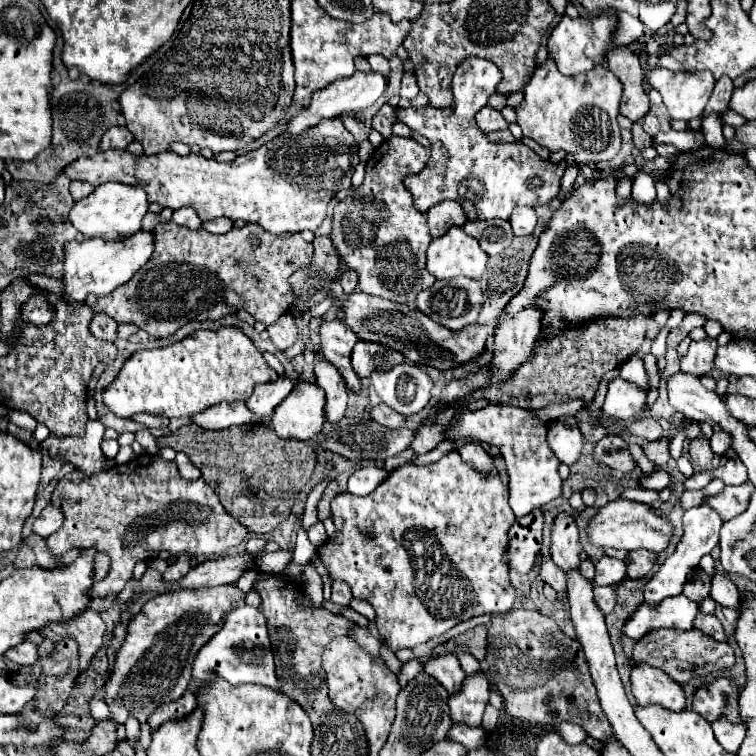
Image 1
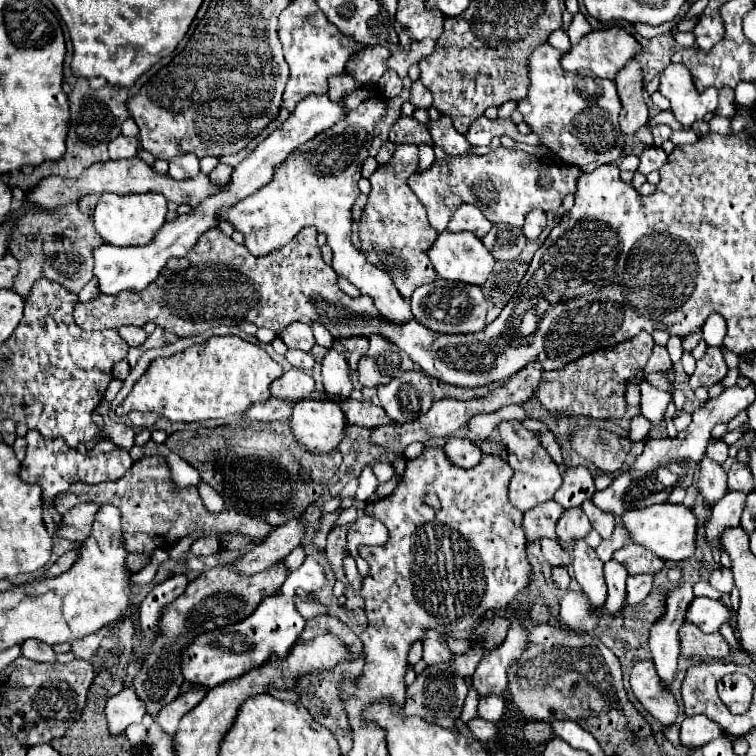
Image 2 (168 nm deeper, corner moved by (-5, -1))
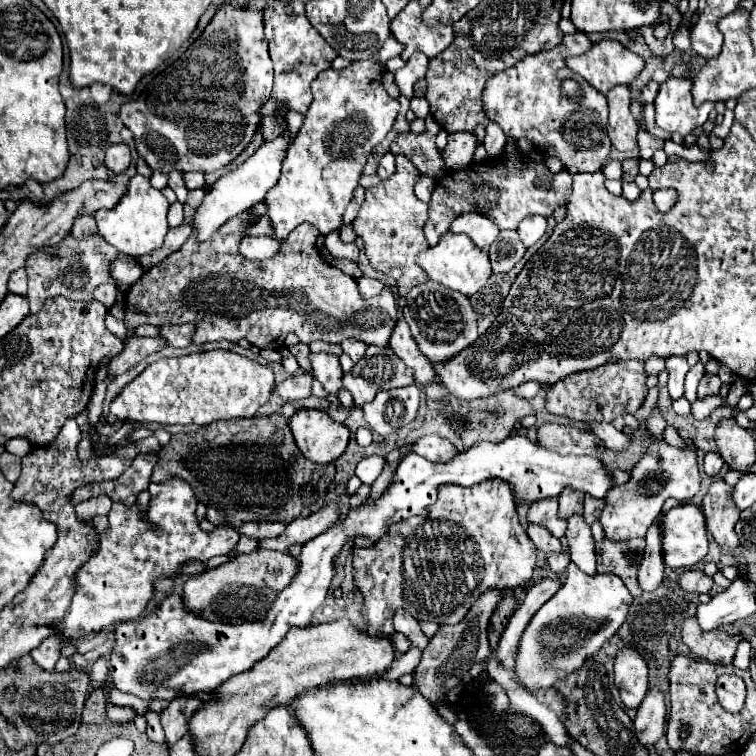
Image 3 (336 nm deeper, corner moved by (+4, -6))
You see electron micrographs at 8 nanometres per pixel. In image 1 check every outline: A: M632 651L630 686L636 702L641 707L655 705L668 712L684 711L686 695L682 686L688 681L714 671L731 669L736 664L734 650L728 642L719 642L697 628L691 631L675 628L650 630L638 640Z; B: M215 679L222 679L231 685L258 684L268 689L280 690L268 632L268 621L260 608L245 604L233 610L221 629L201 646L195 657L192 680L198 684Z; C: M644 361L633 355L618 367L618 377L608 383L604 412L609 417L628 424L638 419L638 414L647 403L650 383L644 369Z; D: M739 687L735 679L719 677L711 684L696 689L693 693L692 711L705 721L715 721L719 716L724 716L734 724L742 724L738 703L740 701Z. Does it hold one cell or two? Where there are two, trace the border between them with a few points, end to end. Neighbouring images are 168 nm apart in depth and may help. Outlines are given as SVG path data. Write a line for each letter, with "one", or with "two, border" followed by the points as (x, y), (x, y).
A: two, border (631, 666), (640, 662), (646, 662), (666, 672), (681, 686)
B: one
C: two, border (619, 376), (640, 385), (647, 392)
D: one

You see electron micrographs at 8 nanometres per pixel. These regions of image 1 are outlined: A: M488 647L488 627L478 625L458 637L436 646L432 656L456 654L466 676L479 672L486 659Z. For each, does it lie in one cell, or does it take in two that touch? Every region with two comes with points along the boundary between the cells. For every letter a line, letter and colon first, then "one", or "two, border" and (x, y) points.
A: two, border (456, 654), (460, 651), (468, 651), (482, 663)

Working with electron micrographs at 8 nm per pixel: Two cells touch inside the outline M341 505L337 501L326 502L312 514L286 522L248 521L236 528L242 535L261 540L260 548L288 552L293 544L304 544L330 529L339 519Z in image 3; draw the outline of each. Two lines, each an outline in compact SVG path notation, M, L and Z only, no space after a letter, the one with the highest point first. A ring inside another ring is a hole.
M327 501L326 504L315 509L312 514L290 521L286 524L283 534L261 540L260 548L288 552L291 545L307 543L310 539L326 532L332 523L335 524L340 515L341 505L337 501Z
M248 521L242 527L236 528L236 531L253 539L264 540L283 534L285 529L286 522Z

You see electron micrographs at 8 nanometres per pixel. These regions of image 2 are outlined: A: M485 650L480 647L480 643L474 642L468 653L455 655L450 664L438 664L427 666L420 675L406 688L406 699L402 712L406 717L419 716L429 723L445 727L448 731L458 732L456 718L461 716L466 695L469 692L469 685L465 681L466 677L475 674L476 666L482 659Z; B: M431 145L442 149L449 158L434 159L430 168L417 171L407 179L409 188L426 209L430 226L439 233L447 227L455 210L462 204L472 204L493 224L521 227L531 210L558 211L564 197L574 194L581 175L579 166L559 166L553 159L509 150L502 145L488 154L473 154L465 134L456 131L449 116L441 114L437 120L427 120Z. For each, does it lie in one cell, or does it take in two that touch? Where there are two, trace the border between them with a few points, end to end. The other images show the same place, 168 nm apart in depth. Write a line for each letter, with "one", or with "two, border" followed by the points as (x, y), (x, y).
A: one
B: one

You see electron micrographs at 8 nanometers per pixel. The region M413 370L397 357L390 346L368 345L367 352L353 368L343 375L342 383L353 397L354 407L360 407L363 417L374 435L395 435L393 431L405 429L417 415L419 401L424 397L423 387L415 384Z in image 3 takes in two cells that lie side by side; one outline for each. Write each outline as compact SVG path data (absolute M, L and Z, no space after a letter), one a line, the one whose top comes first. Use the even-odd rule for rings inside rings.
M368 345L367 352L353 368L343 375L342 383L353 397L354 407L362 408L364 403L370 403L378 391L391 388L407 387L415 382L413 370L406 367L405 362L397 357L390 346L380 347L378 345Z
M414 382L407 387L381 390L370 403L363 404L363 417L375 436L395 435L393 431L405 429L415 419L423 397L423 387Z

